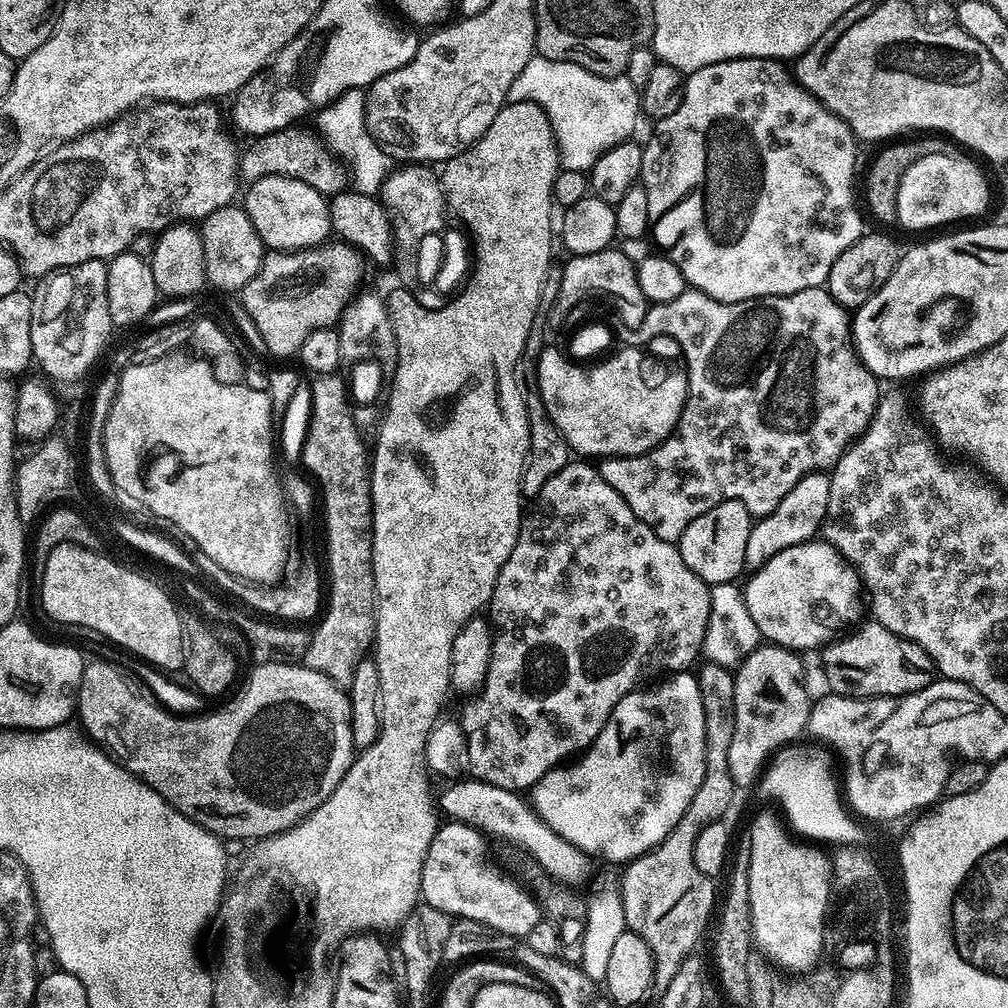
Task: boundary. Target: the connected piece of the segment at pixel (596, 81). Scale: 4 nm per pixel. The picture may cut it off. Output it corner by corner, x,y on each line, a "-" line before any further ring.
539,54
533,56
524,66
522,72
512,82
507,94
509,103
522,100
539,105
547,113
555,134
561,168
583,173
591,171
594,162
605,149
629,139
634,134
632,132
641,115
639,89
630,82
627,75
600,76
576,63
558,62

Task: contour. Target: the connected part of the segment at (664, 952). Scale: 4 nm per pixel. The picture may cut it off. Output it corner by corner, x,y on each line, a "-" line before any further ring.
704,662
700,669
695,669
694,675
698,682
698,690
702,694
702,714
706,718
706,774
702,786
698,786
698,794
686,806
682,818
678,818
678,826
662,838
662,842
654,846
649,852
643,852
641,856
635,856
633,860
623,865
624,873
620,876
620,889
618,895
624,911
624,926
627,931
638,934
650,946
652,961
654,961
655,979
661,989
666,989
671,980
678,973
684,960
693,955
696,943
708,924
708,915
713,915
712,903
717,903
716,888
713,877
702,874
698,866
694,866
694,842
698,840
698,834
709,824
711,820
719,820
725,815
728,803
732,800
734,785
730,774
730,741
734,736
734,682
736,677
731,667

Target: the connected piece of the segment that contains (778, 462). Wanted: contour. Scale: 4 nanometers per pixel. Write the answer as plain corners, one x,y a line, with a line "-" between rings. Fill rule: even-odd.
824,286
734,302
715,300
697,288
689,287
678,294
678,298
670,298
670,302
652,304
642,318
638,335
644,340
669,336
680,347
684,355
682,367
688,375
688,397
674,434
657,448
650,449
650,460
646,464
641,456
634,456
634,462
622,462
622,456
610,456
601,459
598,467
602,478
622,494
626,506
630,506
630,510
634,510
634,514
638,514
638,518
642,518
642,522
663,540
680,541
686,526
690,526
694,518
706,514
706,510
711,509
710,502
718,501
721,498
718,494
722,492
730,494
730,500
743,500
744,504
778,506
780,499
805,473
831,469
850,438
868,426
878,407
881,385
877,377
857,360
850,345
849,313
835,302
-
800,366
812,368
812,392
810,396
806,392
806,398
802,398
802,416
808,410
808,400
818,412
812,432
804,436
764,432
760,436
760,422
790,422
790,418
800,412
-
694,498
702,498
702,504
692,504

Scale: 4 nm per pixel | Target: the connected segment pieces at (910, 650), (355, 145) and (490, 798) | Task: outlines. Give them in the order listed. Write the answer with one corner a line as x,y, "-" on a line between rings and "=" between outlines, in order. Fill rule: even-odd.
869,619
867,623
861,628
853,627
849,636
841,635
823,645
819,655
830,693
861,698
905,696
907,692
916,692
932,683
932,660
920,646
886,630
886,626
876,620
=
351,88
343,92
341,96
337,96
332,103
325,104
315,113
315,116
316,124
320,127
318,130
320,140
333,156
346,165
350,173
351,187
366,196
376,196
393,171
394,160
368,131
365,120
365,97
361,89
=
467,778
452,784
438,796
438,808
449,821
468,824
484,833
485,837
497,836
524,852
529,852
536,859
536,864
548,878
561,885
571,885
575,876
580,876
588,868
589,857
580,848
576,848
566,838
562,838
541,820
535,808
521,793
511,792
502,786
487,784
485,780

